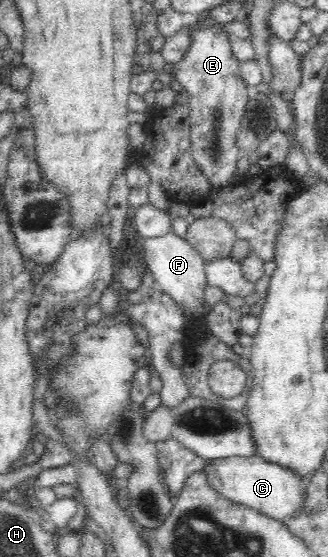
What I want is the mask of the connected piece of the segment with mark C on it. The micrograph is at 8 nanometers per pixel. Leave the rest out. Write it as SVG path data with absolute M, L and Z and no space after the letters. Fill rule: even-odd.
M257 454L215 458L205 463L202 473L208 486L223 498L252 508L270 518L283 522L287 516L301 512L305 482L290 470L269 463Z

